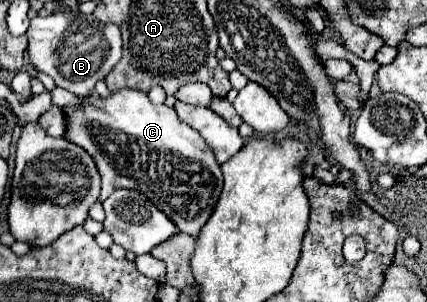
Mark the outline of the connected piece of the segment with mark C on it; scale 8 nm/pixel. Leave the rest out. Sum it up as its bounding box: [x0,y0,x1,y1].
[63,89,223,237]

